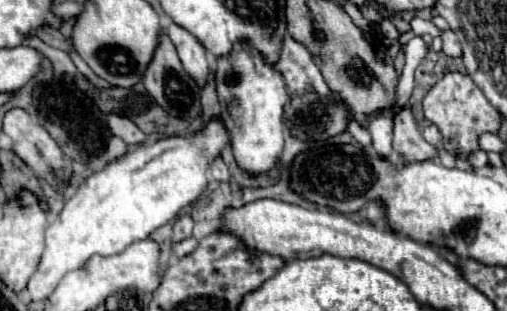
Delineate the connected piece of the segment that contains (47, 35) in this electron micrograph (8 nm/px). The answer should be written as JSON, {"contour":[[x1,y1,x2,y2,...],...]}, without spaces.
{"contour":[[41,25,41,29,33,29,31,35,39,35,41,41,45,41,47,45,51,45,55,49,61,49,61,51,71,51,73,49,71,39,65,39,57,29,53,29,49,25]]}

